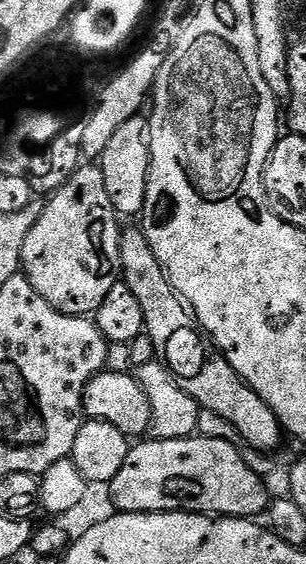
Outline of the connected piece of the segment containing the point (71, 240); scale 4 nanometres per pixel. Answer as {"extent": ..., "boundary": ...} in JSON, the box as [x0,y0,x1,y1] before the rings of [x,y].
{"extent":[21,164,121,315],"boundary":[[[95,164],[81,165],[46,202],[47,207],[39,210],[39,219],[25,236],[21,272],[62,314],[94,315],[109,296],[109,288],[121,278],[120,219],[111,207],[109,192],[105,192],[102,169]]]}

